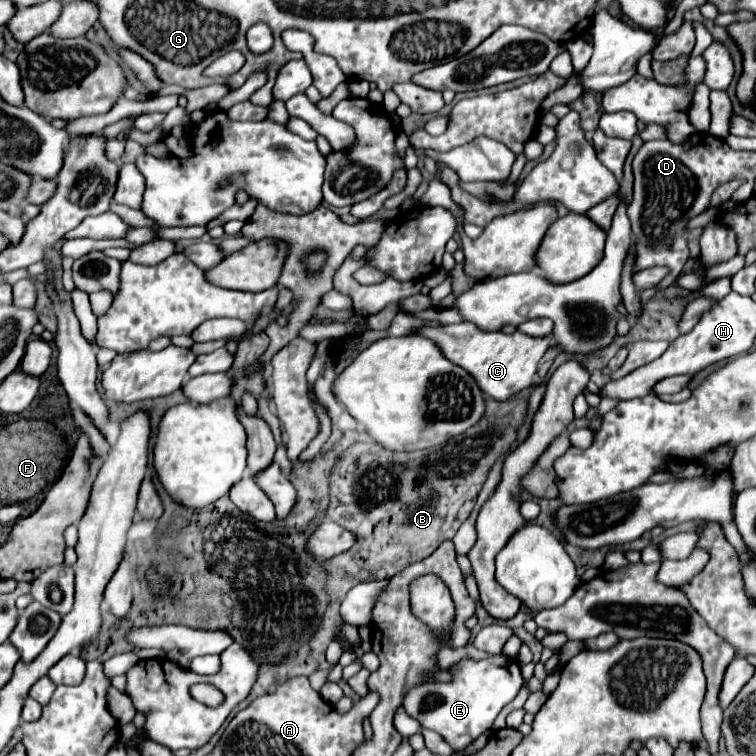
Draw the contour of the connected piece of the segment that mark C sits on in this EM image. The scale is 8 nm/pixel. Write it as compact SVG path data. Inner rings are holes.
M471 323L445 325L445 327L423 325L421 329L415 329L415 335L431 339L451 363L469 371L469 375L477 381L479 389L495 401L505 401L513 393L519 393L521 389L531 387L533 377L537 373L537 365L539 365L543 353L551 345L549 337L529 337L519 331L515 331L515 333L501 333L501 331L485 333L485 331L479 331Z

